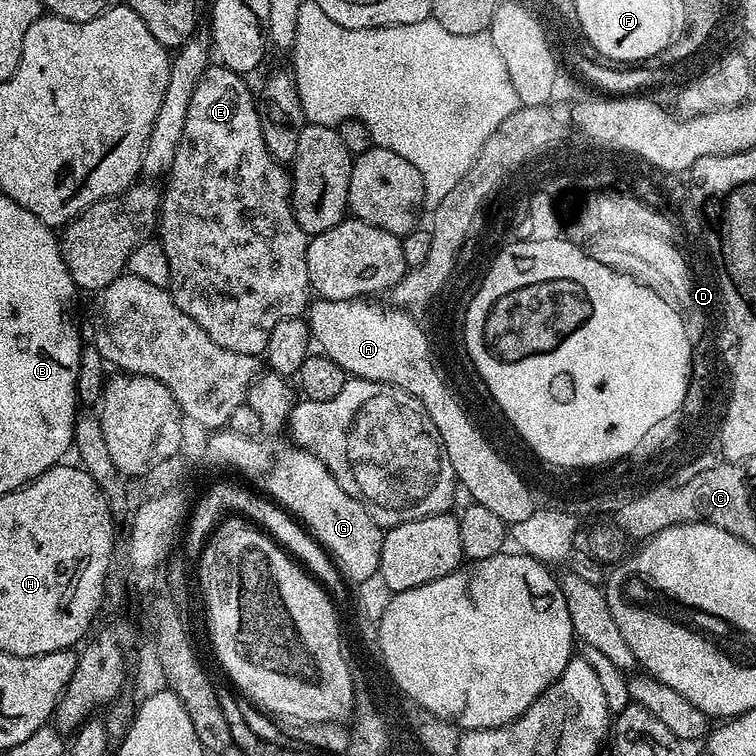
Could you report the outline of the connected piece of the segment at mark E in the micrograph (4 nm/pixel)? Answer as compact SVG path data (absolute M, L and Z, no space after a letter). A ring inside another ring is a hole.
M209 66L198 78L194 86L194 92L190 98L190 108L186 110L186 130L182 130L182 142L178 146L178 155L174 158L174 166L166 177L168 189L158 204L158 239L166 250L166 262L170 262L170 282L167 289L171 292L174 302L218 346L226 346L226 350L234 350L238 354L250 354L260 356L266 350L270 342L270 330L282 322L282 318L300 316L310 303L310 285L308 283L308 271L306 270L306 250L310 239L308 233L298 226L298 222L292 213L292 177L289 169L272 156L263 141L262 126L260 124L259 107L254 92L248 89L248 84L243 75L231 72L223 66Z

